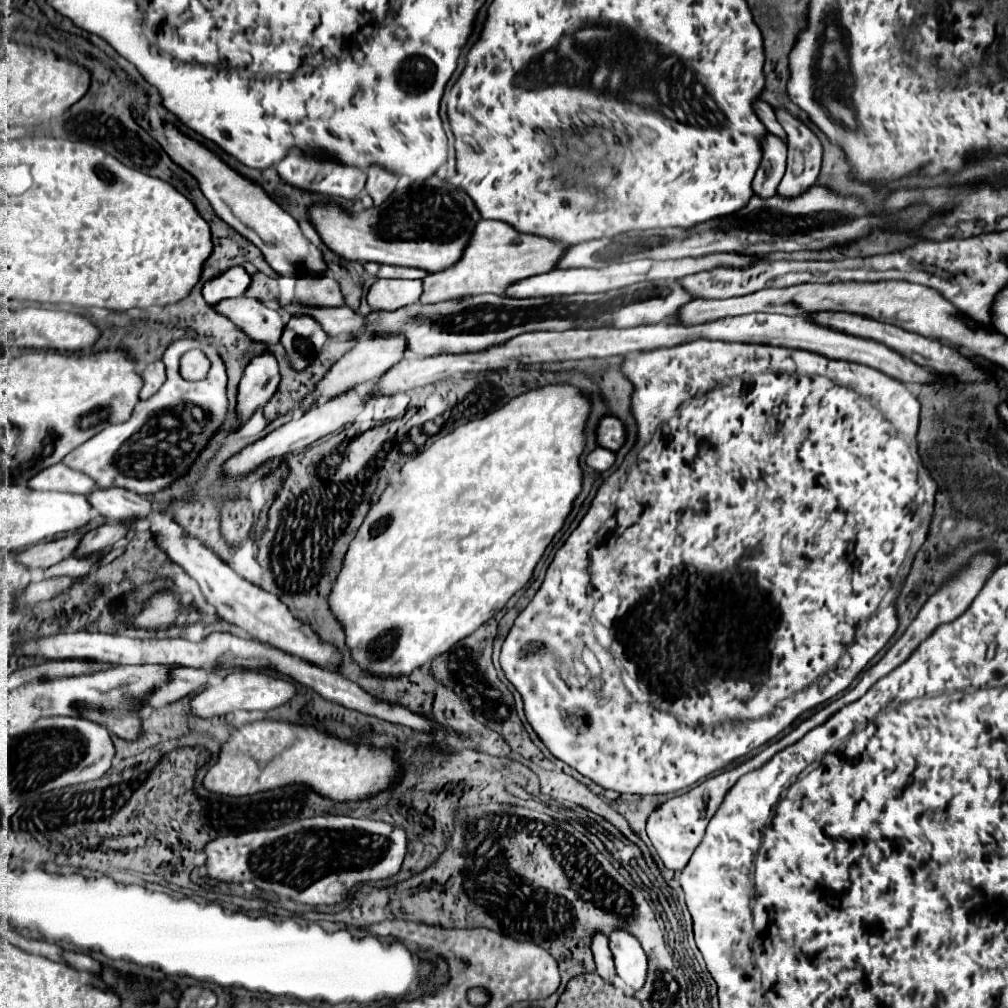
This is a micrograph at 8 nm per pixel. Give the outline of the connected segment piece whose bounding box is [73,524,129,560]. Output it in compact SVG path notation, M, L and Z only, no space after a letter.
M105 524L97 530L91 530L91 532L85 532L79 546L75 548L73 556L77 560L83 560L95 552L103 552L103 550L109 550L117 540L125 538L129 532L129 526L115 526L115 524Z

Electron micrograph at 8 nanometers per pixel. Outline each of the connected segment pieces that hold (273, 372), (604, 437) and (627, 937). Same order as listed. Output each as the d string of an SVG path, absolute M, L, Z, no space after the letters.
M267 348L263 354L255 356L249 366L245 368L245 374L239 384L239 402L237 412L239 420L245 422L253 416L253 412L265 404L277 390L279 384L279 368L277 358L271 348Z
M605 416L601 420L601 424L597 428L599 446L617 452L625 444L625 438L627 438L627 432L625 432L625 426L623 426L623 422L619 418Z
M617 930L609 938L609 946L615 958L617 976L635 992L643 988L647 978L647 956L641 948L641 944L631 938L631 934Z

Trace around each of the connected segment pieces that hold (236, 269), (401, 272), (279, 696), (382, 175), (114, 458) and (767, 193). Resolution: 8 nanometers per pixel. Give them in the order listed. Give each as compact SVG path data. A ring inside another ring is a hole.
M233 266L225 272L221 272L217 278L211 278L203 284L203 298L213 306L215 302L223 298L237 298L241 296L247 286L251 284L251 276L245 272L243 266Z
M369 262L365 264L367 272L377 274L379 278L425 278L429 272L421 270L421 268L401 268L401 266L383 266L383 264L375 264Z
M257 670L231 672L221 684L207 686L199 696L195 696L195 700L191 702L191 712L201 718L209 718L209 716L229 714L235 710L273 710L273 708L279 708L279 706L291 702L291 698L295 694L297 694L297 686L289 680L283 680L283 678L277 678L271 674L263 674Z
M373 164L373 166L369 168L369 178L367 178L365 190L367 190L367 194L373 198L375 206L379 206L379 202L385 202L387 196L391 194L391 190L395 190L397 178L399 178L397 174L385 170L383 166Z
M175 340L163 354L163 364L167 368L167 380L161 390L149 400L141 400L127 422L101 430L91 440L67 454L63 464L95 478L99 488L125 488L143 496L163 492L175 480L183 478L189 472L189 466L205 450L213 434L225 422L229 406L227 372L217 350L199 340ZM191 348L203 350L211 362L209 374L199 382L183 380L179 374L179 360Z
M769 132L763 136L761 144L763 144L763 158L753 178L753 192L763 198L771 198L771 194L777 192L777 186L785 174L787 144Z

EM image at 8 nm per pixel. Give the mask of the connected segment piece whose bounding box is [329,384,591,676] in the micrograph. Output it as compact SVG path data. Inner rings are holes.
M547 384L541 388L529 390L525 394L519 394L517 398L511 398L505 406L497 408L495 412L483 418L477 418L473 422L467 422L459 426L457 430L451 430L435 440L429 448L417 452L407 461L407 464L401 468L399 480L395 484L389 484L383 496L379 498L379 502L371 506L357 536L349 544L343 568L339 572L339 578L335 580L335 586L329 598L333 614L339 618L341 626L345 628L347 646L351 648L353 658L359 660L361 668L371 670L379 676L403 676L415 670L417 666L427 666L429 660L447 652L463 636L475 632L483 622L495 616L507 604L507 600L529 582L545 548L551 544L553 536L563 528L573 508L575 498L581 494L583 468L579 464L579 458L587 442L585 424L587 424L589 412L591 412L591 402L577 386Z

